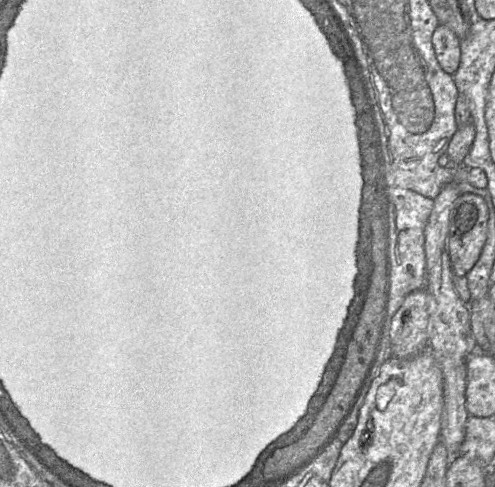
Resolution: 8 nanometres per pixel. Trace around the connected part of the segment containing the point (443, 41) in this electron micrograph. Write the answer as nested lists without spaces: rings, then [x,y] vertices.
[[[439,24],[432,36],[436,58],[441,68],[452,76],[460,65],[460,39],[447,26]]]

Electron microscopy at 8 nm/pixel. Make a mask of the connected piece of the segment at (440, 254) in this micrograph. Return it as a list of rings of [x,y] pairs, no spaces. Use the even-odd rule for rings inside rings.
[[[455,183],[447,184],[436,198],[424,230],[426,258],[425,289],[432,297],[429,322],[428,349],[433,354],[443,374],[444,408],[441,418],[440,441],[446,447],[451,459],[459,455],[465,438],[465,425],[469,417],[466,408],[467,358],[476,352],[476,339],[472,333],[468,305],[458,296],[452,282],[452,267],[448,255],[447,240],[450,226],[450,212],[455,200],[461,195]]]

